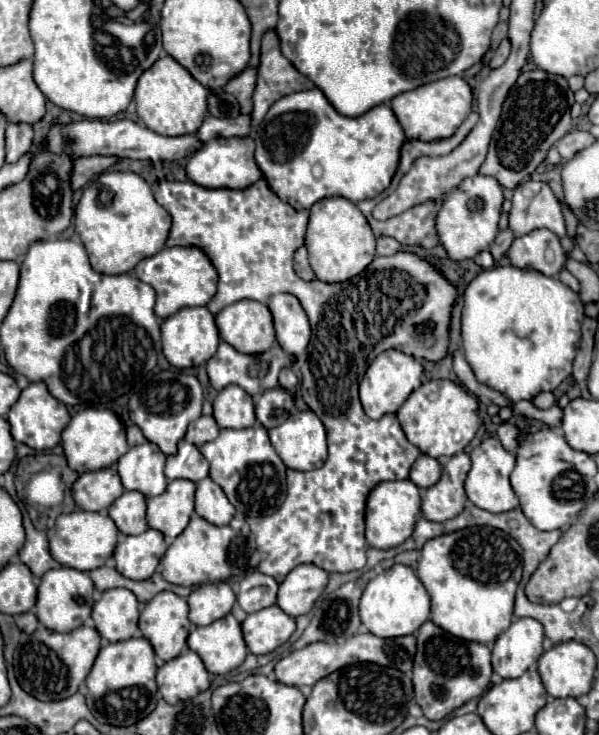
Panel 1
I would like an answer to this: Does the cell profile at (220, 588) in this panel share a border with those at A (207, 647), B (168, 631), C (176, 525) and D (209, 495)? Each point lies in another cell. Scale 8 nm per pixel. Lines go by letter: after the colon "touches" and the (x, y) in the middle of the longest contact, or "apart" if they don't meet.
A: touches (212, 621)
B: touches (188, 613)
C: apart
D: apart

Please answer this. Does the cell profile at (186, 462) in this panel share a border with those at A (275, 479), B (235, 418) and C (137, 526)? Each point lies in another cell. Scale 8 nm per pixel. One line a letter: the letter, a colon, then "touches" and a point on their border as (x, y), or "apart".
A: touches (205, 459)
B: apart
C: apart

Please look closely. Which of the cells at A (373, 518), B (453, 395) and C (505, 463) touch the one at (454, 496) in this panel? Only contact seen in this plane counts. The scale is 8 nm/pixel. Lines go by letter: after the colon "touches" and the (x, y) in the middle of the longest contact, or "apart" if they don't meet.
A: touches (420, 502)
B: touches (456, 453)
C: touches (466, 477)

